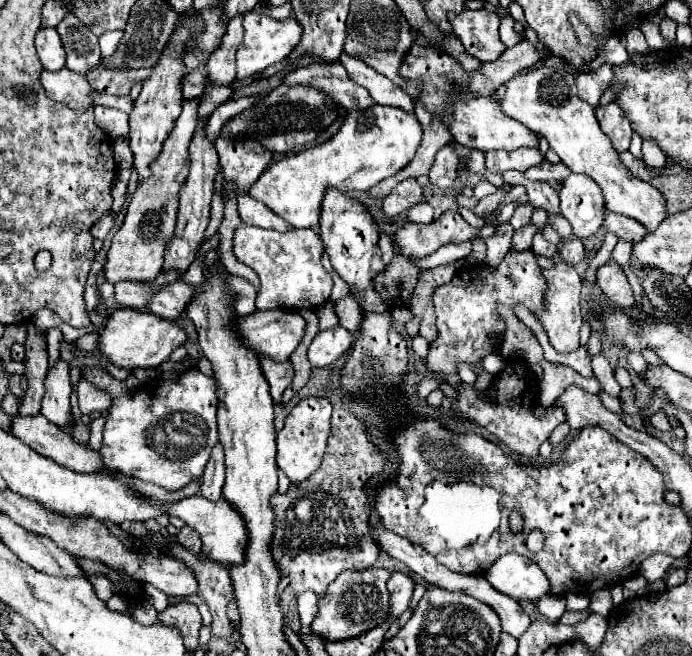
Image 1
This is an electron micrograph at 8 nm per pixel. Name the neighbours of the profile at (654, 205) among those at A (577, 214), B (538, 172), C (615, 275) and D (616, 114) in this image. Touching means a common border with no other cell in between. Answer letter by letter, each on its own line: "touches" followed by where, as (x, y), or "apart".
A: touches (595, 183)
B: touches (567, 166)
C: apart
D: touches (604, 133)

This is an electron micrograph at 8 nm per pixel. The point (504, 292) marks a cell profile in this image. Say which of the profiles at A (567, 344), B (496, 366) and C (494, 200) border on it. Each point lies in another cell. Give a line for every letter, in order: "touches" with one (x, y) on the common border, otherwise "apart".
A: touches (545, 292)
B: touches (484, 357)
C: apart

